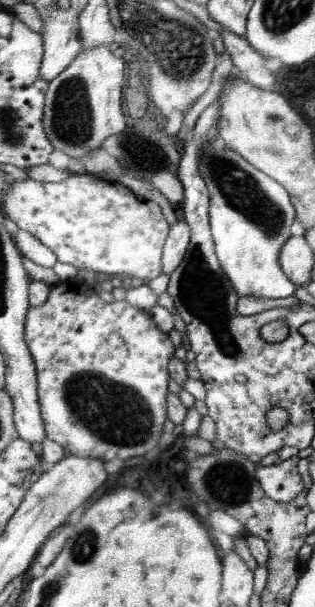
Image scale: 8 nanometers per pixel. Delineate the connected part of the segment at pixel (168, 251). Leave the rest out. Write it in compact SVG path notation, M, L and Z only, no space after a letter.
M184 219L178 220L175 225L172 225L163 247L162 274L170 275L180 266L185 257L190 237L190 226Z

